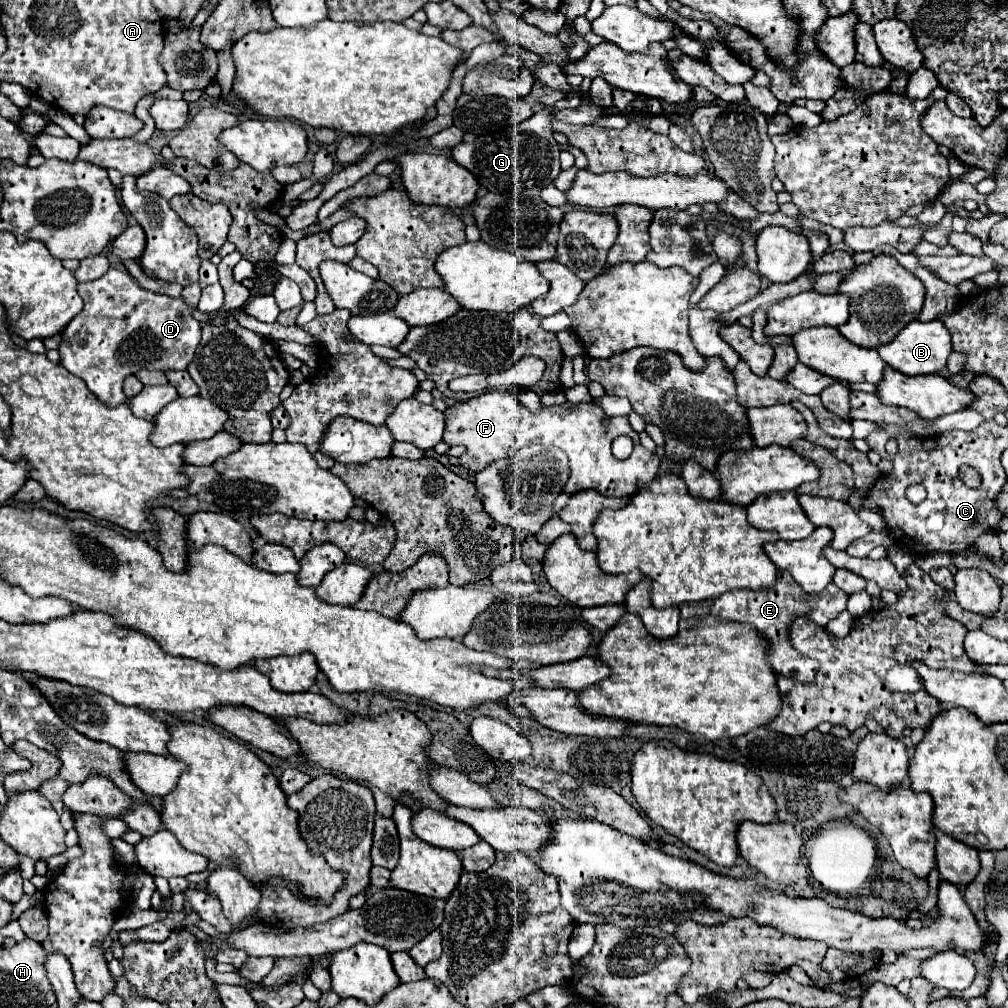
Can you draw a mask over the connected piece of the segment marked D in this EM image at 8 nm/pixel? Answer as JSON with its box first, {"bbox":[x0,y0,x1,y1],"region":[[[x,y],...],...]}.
{"bbox":[61,268,201,406],"region":[[[111,268],[101,278],[77,286],[85,306],[63,330],[61,364],[83,378],[105,406],[127,402],[123,380],[139,370],[185,370],[201,342],[201,324],[191,316],[183,298],[143,290],[125,270]]]}

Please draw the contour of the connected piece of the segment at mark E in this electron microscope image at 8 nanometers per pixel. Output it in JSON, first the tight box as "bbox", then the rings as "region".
{"bbox":[680,570,847,682],"region":[[[779,570],[777,572],[777,582],[771,588],[761,588],[761,590],[731,590],[725,592],[723,596],[715,598],[715,600],[705,600],[705,602],[685,602],[681,604],[680,616],[688,619],[689,616],[699,616],[699,614],[713,614],[713,616],[721,616],[725,620],[731,622],[747,622],[751,626],[757,628],[759,636],[763,636],[769,644],[767,648],[767,660],[769,666],[773,666],[773,670],[777,674],[789,676],[797,682],[813,682],[813,674],[817,672],[817,662],[811,658],[801,656],[799,652],[793,650],[791,642],[789,642],[789,626],[793,622],[793,618],[797,616],[805,616],[809,620],[813,620],[819,626],[825,626],[829,620],[837,618],[839,612],[845,610],[847,606],[847,594],[843,590],[839,590],[833,582],[819,594],[805,594],[795,580],[791,578],[789,572]]]}

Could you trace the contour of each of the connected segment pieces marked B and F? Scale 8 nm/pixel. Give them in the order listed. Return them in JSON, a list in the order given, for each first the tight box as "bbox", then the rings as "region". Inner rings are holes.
[{"bbox":[877,320,951,376],"region":[[[913,320],[899,332],[899,336],[893,342],[883,344],[881,348],[877,348],[877,352],[891,368],[895,368],[897,372],[903,372],[907,376],[937,374],[939,370],[945,368],[947,358],[951,354],[951,336],[941,320],[931,320],[931,322]]]},{"bbox":[445,390,659,498],"region":[[[509,390],[485,392],[477,398],[457,402],[445,410],[445,436],[449,446],[465,446],[465,454],[459,456],[459,464],[479,472],[495,460],[515,456],[517,450],[531,444],[545,444],[563,448],[569,458],[569,480],[563,488],[565,494],[575,494],[581,490],[597,490],[605,496],[623,498],[637,490],[637,482],[649,482],[659,472],[659,456],[641,446],[639,434],[629,426],[627,418],[609,418],[605,424],[605,412],[593,402],[581,402],[569,406],[541,406],[539,412],[529,412],[519,398]],[[617,436],[629,436],[635,444],[633,454],[627,460],[617,460],[611,454],[611,442]]]}]

